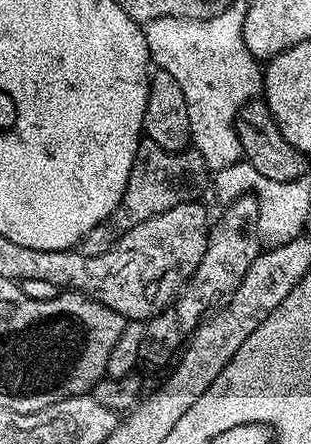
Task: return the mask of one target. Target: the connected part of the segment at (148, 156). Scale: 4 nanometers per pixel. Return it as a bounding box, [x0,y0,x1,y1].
[78,137,210,257]

